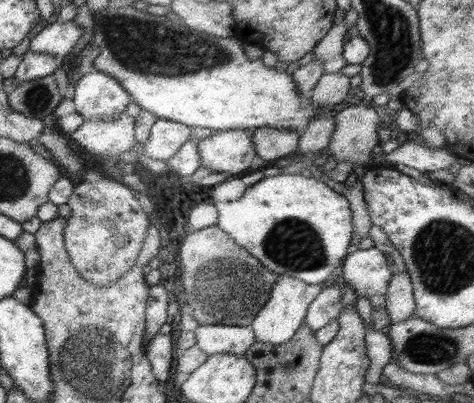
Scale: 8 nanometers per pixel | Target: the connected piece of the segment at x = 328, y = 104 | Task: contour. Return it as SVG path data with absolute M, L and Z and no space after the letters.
M340 72L323 74L310 91L312 95L310 102L327 110L343 102L349 88L348 76L340 74Z

